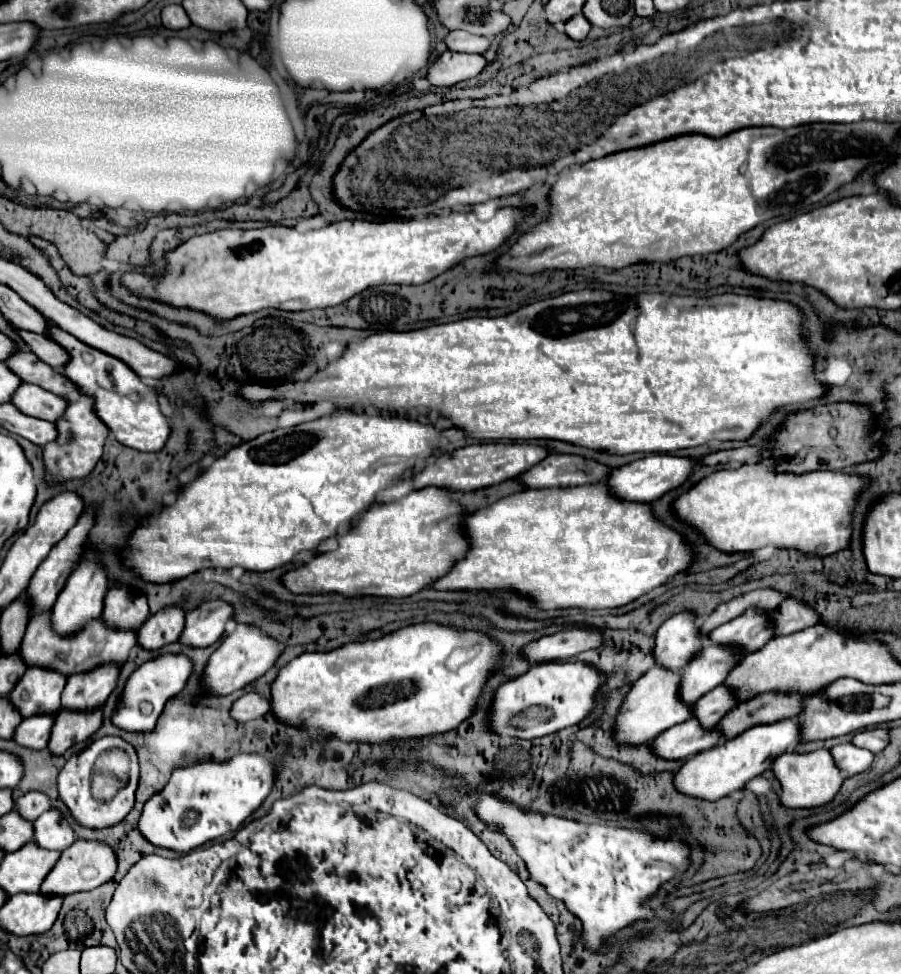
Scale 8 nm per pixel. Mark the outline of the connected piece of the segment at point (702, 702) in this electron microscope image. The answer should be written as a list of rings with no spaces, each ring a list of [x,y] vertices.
[[[718,686],[694,702],[694,716],[698,716],[706,728],[714,728],[734,706],[738,706],[736,694],[728,686]]]

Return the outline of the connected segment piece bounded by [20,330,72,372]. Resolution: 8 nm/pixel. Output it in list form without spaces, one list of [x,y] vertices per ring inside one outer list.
[[[20,330],[20,336],[30,346],[30,350],[34,354],[38,354],[38,358],[42,358],[46,364],[52,364],[52,368],[58,372],[62,372],[62,368],[72,360],[70,352],[48,336],[26,332],[26,330]]]

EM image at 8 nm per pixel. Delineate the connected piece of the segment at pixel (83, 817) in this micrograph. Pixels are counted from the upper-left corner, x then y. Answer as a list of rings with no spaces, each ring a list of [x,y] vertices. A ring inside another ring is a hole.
[[[104,736],[104,738],[98,738],[98,740],[90,742],[84,750],[72,754],[66,760],[66,766],[62,768],[62,772],[58,776],[58,792],[60,792],[60,798],[66,802],[66,806],[70,808],[72,816],[82,826],[88,826],[88,828],[106,828],[110,824],[118,824],[118,820],[122,820],[132,810],[132,806],[134,806],[134,792],[138,788],[138,780],[140,780],[140,764],[138,764],[138,756],[136,756],[134,746],[130,746],[126,740],[122,740],[118,736]],[[114,744],[118,744],[118,748],[126,748],[126,752],[130,752],[130,762],[132,762],[130,782],[128,782],[128,786],[122,792],[118,792],[118,796],[114,796],[112,800],[104,802],[104,800],[96,800],[92,796],[92,790],[90,790],[90,772],[92,772],[92,766],[94,766],[94,760],[98,758],[98,754],[104,752],[106,748],[114,748]]]

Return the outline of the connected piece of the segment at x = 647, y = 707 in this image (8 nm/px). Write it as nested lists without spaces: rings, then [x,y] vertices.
[[[658,664],[650,668],[640,680],[636,680],[632,690],[626,694],[620,714],[616,718],[616,740],[642,744],[646,740],[654,740],[662,730],[686,722],[692,716],[692,704],[686,704],[680,698],[680,682],[682,682],[682,672],[668,670]]]

